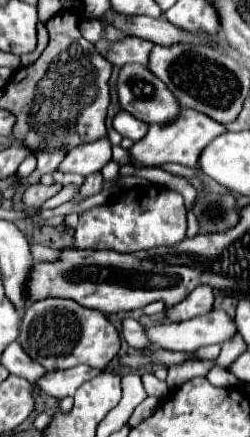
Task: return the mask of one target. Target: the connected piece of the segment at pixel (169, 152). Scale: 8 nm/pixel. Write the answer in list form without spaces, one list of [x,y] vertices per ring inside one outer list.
[[[182,110],[182,120],[176,120],[174,124],[154,124],[150,126],[148,134],[134,142],[134,146],[128,150],[130,154],[130,164],[132,166],[164,166],[164,164],[180,164],[180,166],[190,166],[194,168],[198,164],[198,156],[200,152],[206,148],[206,144],[210,144],[210,140],[214,140],[216,136],[220,136],[226,128],[222,124],[218,124],[216,120],[210,120],[208,116],[194,112],[194,110]]]

